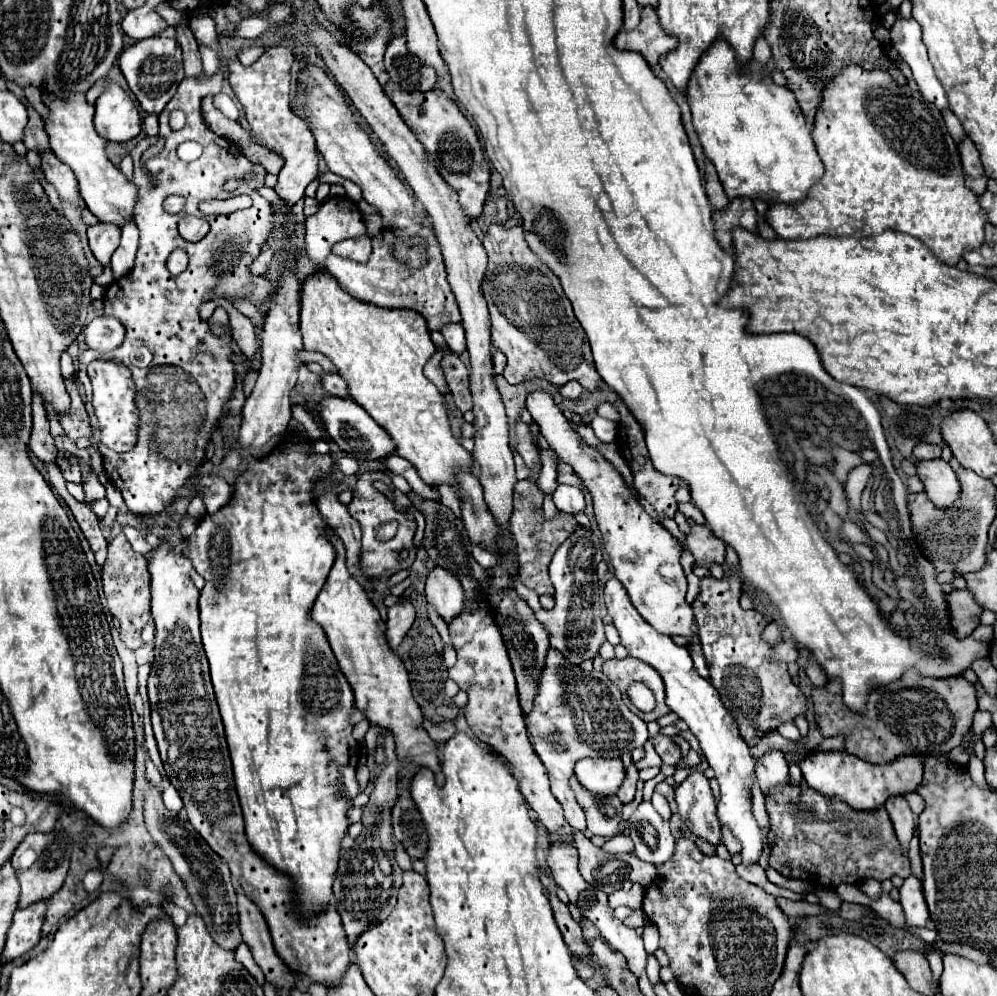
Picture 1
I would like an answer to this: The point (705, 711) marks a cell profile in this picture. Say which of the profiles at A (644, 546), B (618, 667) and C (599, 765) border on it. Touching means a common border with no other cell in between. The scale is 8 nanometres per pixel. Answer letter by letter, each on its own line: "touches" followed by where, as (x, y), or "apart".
A: touches (637, 610)
B: touches (658, 674)
C: apart

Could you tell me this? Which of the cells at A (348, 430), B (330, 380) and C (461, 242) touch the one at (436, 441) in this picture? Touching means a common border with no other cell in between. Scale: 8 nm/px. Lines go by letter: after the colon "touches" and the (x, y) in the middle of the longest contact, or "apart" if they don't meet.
A: touches (374, 421)
B: touches (345, 383)
C: touches (476, 461)

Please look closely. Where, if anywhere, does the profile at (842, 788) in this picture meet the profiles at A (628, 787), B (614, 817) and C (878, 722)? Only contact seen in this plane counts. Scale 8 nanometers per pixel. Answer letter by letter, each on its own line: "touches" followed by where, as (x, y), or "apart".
A: apart
B: apart
C: touches (882, 764)

